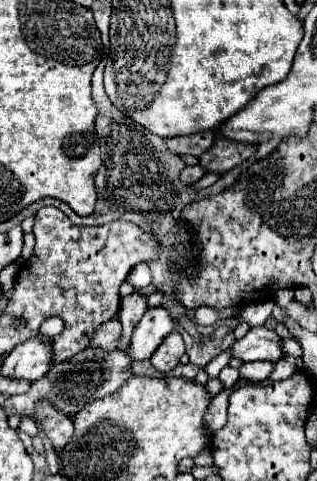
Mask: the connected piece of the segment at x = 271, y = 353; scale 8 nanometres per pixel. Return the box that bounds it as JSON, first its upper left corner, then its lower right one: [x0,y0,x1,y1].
[230,325,284,363]

